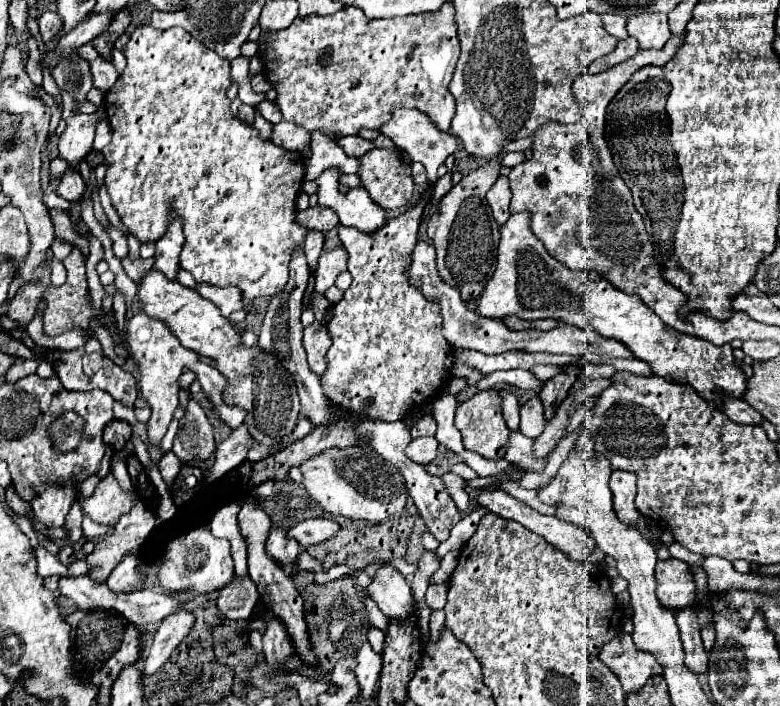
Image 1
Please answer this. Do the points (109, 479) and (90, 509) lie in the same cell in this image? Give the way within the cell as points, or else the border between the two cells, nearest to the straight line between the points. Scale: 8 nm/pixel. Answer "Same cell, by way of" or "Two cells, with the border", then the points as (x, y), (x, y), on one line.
Same cell, by way of (102, 500)

